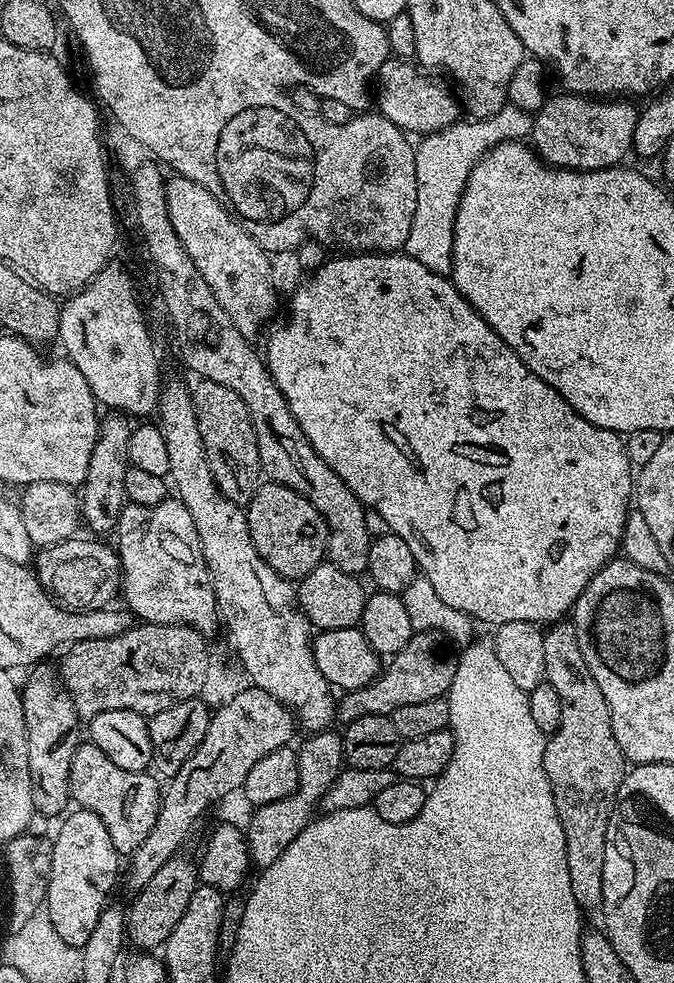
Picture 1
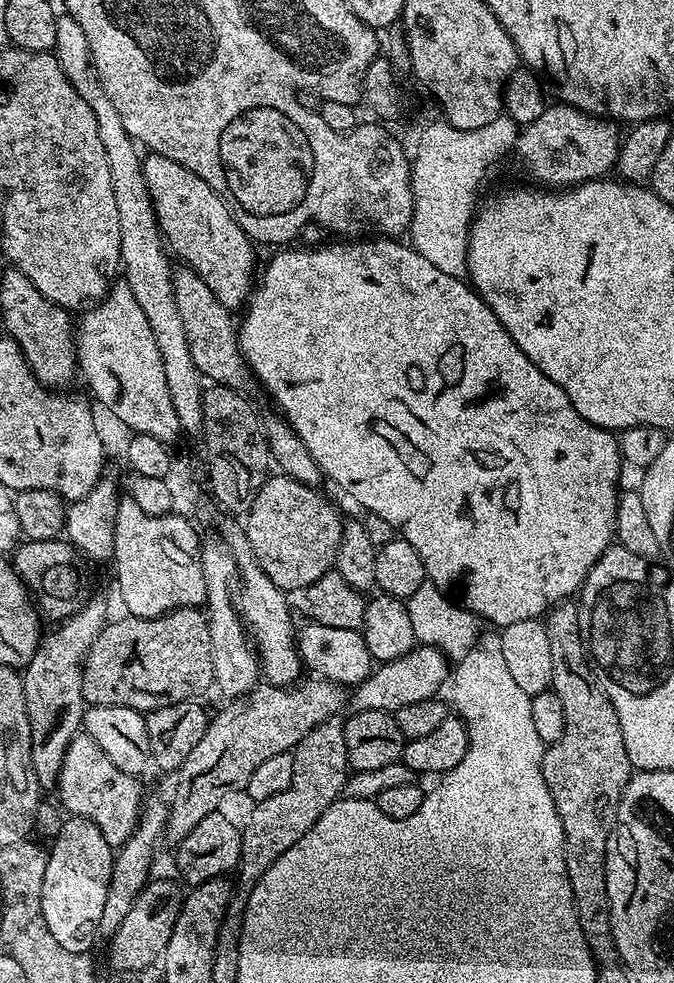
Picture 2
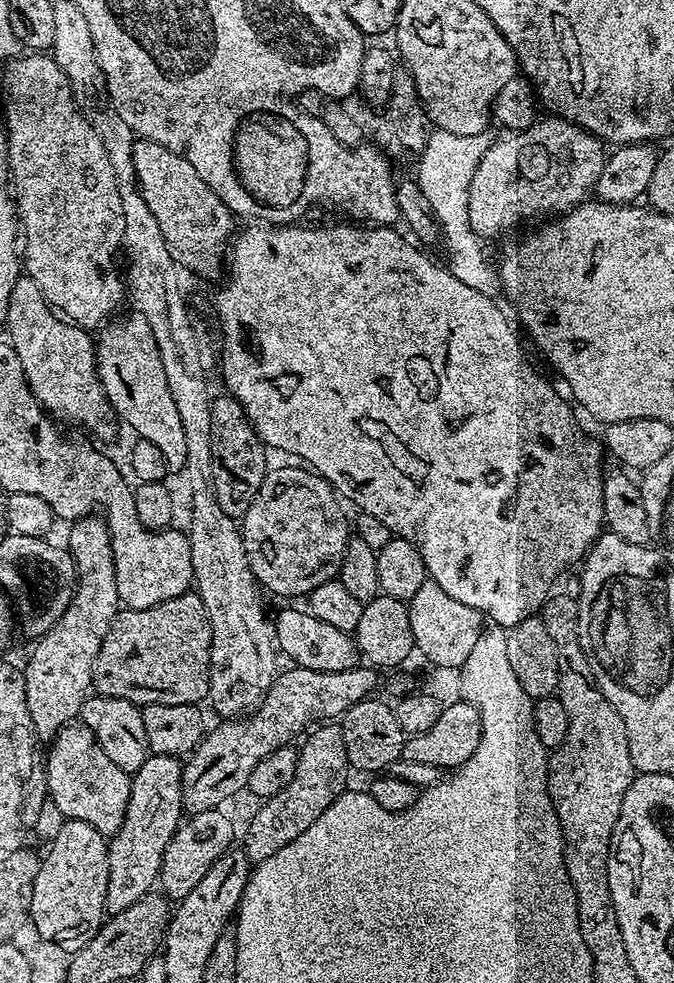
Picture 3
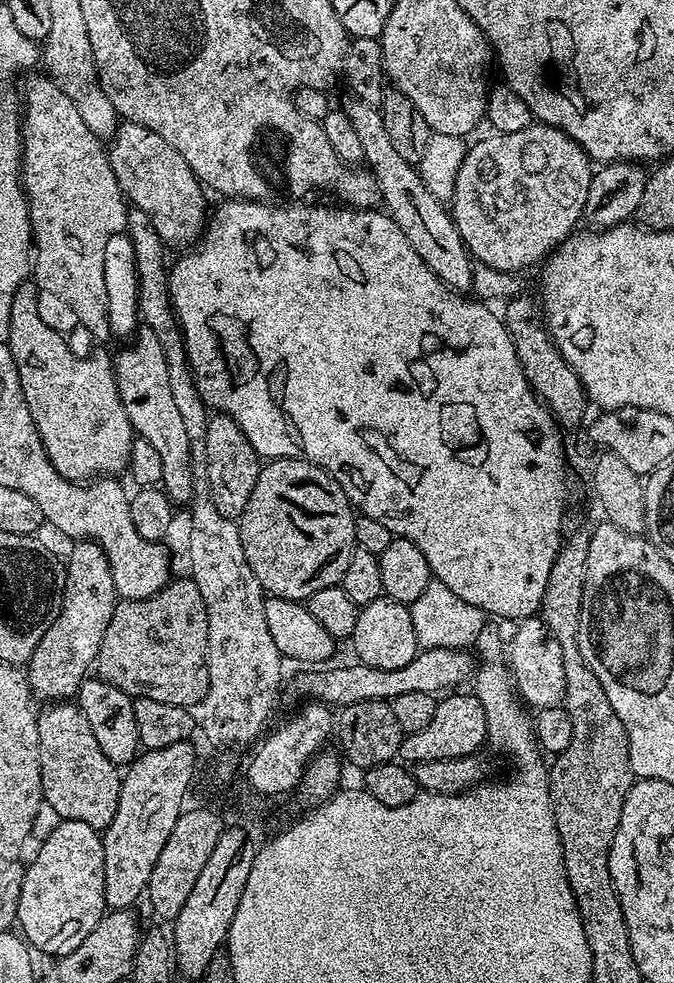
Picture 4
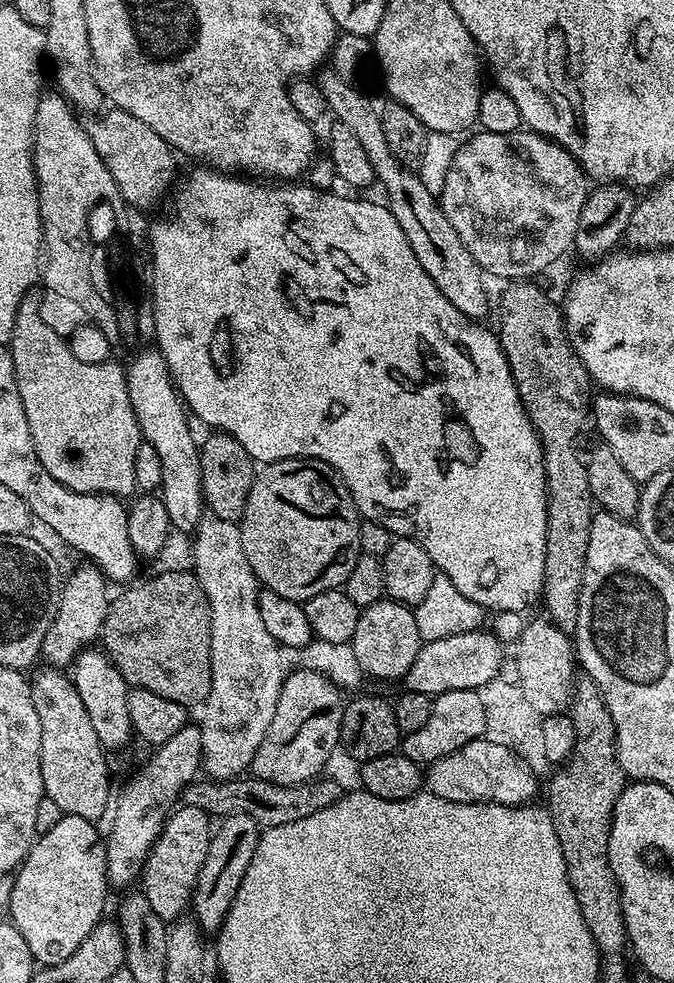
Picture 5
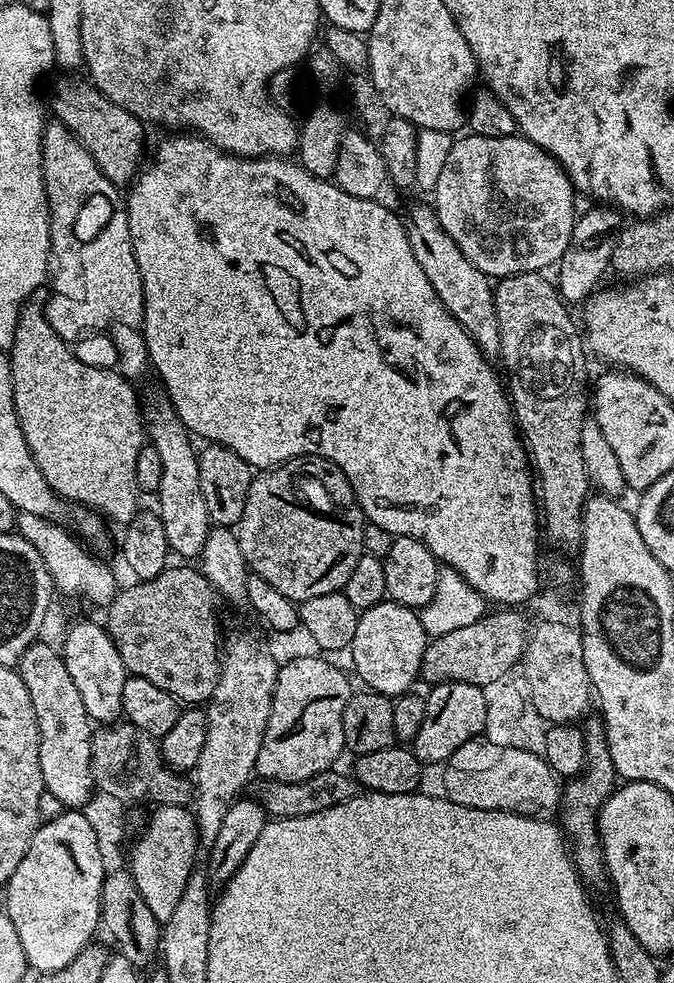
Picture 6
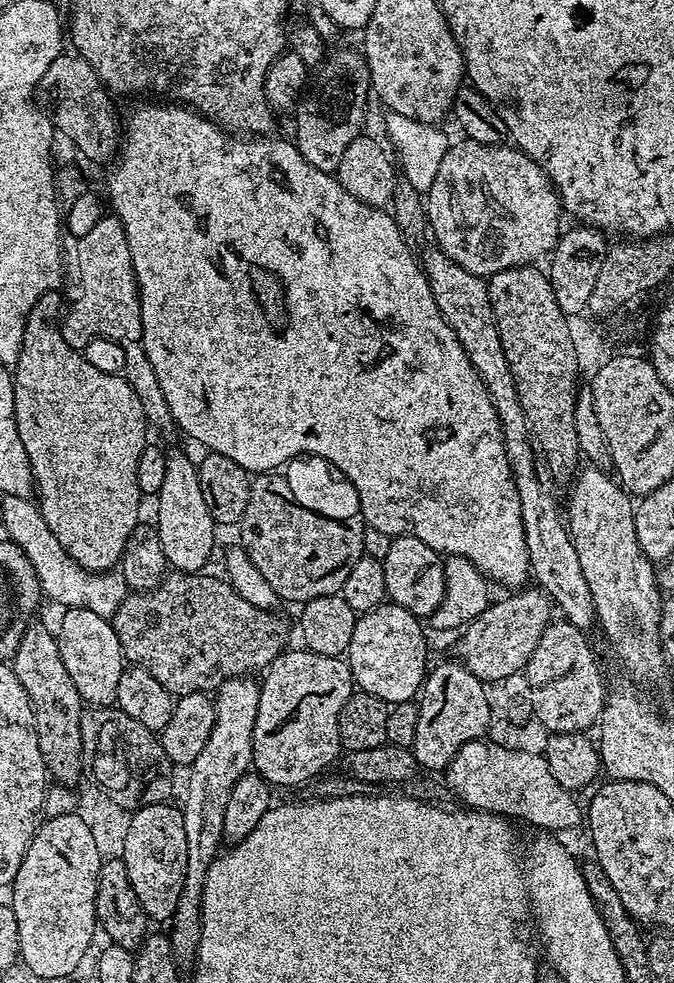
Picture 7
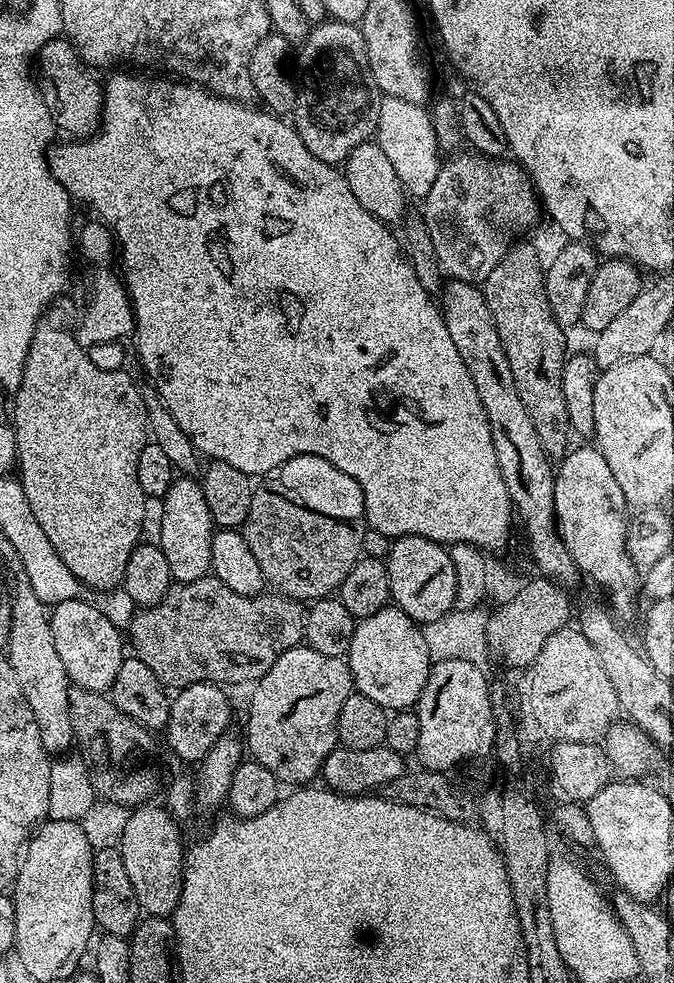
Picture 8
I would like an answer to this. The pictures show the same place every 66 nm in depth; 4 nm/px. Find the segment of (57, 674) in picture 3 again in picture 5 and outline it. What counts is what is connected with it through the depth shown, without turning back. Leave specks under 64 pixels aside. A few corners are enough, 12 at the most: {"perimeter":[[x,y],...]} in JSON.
{"perimeter":[[91,562],[67,573],[40,647],[71,665],[104,631],[109,581]]}

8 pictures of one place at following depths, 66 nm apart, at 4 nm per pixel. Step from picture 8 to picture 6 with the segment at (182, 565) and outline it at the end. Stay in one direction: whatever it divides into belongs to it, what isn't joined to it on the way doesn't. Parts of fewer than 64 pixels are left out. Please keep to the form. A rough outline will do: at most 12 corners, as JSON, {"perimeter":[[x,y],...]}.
{"perimeter":[[167,402],[147,405],[162,457],[158,511],[173,553],[199,557],[210,521],[197,445]]}

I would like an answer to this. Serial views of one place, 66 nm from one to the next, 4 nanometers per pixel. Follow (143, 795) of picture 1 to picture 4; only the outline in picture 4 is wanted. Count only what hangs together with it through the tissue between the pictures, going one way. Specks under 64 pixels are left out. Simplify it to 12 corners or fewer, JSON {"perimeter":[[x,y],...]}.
{"perimeter":[[72,702],[36,718],[43,803],[103,830],[122,772]]}

